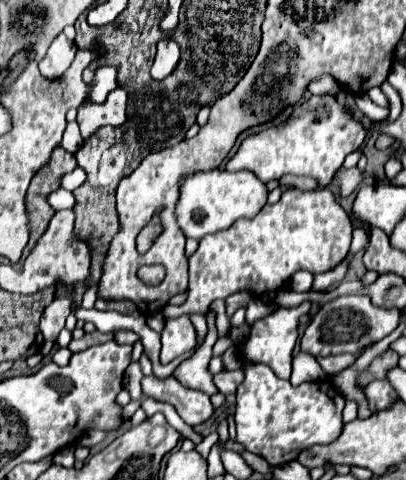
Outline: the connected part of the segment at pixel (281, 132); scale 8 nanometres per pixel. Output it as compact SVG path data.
M309 96L299 108L295 108L295 114L285 124L245 138L241 148L227 162L227 170L249 170L265 184L273 180L267 184L269 190L275 190L279 186L277 180L285 174L311 176L317 180L317 186L323 188L329 186L345 156L361 146L363 138L363 126L337 104L335 96Z

